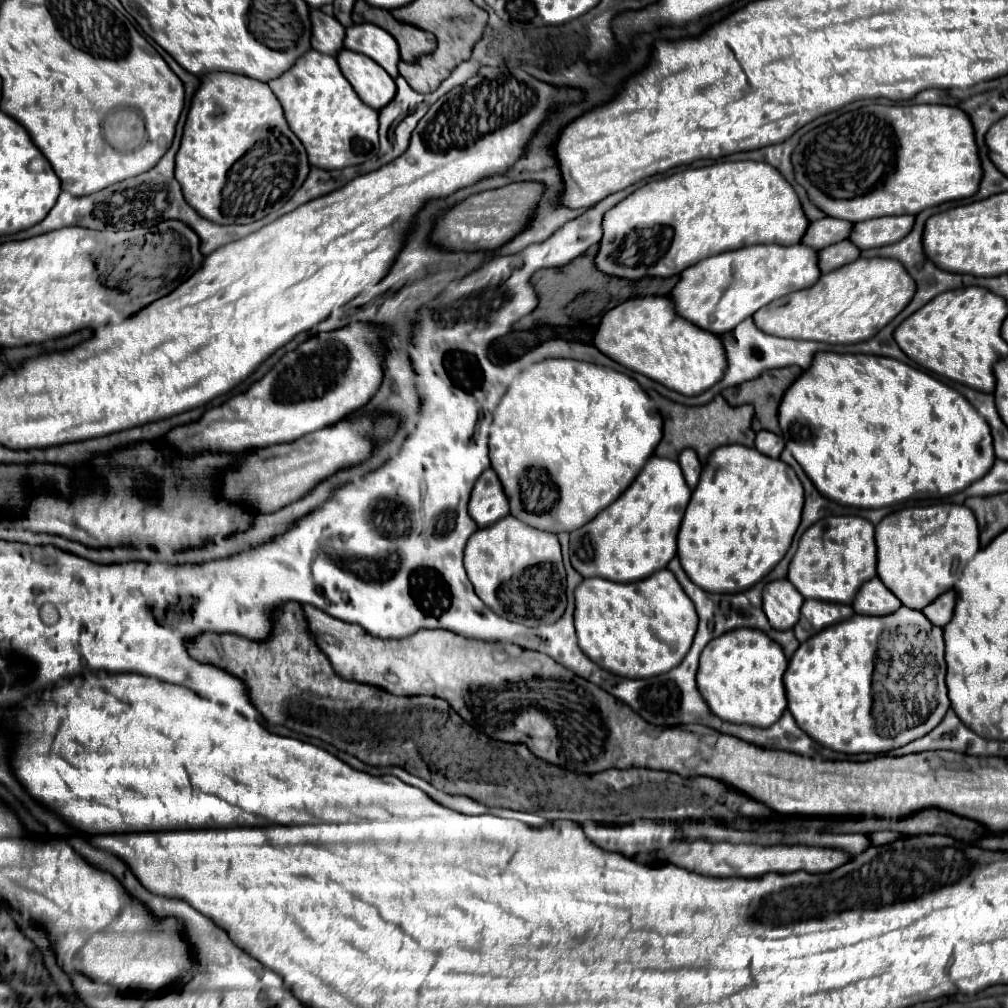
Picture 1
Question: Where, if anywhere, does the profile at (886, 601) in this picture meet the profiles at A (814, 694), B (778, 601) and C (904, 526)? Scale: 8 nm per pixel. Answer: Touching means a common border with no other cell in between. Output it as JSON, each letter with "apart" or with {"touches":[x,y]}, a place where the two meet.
{"A":{"touches":[879,615]},"B":"apart","C":{"touches":[890,589]}}

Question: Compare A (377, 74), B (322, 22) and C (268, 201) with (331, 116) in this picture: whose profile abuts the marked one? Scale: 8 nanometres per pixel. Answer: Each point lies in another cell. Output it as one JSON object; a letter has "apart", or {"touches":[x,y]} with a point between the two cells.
{"A":{"touches":[352,87]},"B":{"touches":[323,52]},"C":{"touches":[288,123]}}

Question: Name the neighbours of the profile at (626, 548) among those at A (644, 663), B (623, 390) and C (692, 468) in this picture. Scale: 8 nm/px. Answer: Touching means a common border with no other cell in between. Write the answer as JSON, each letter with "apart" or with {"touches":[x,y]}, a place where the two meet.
{"A":{"touches":[624,582]},"B":{"touches":[616,499]},"C":{"touches":[683,476]}}

